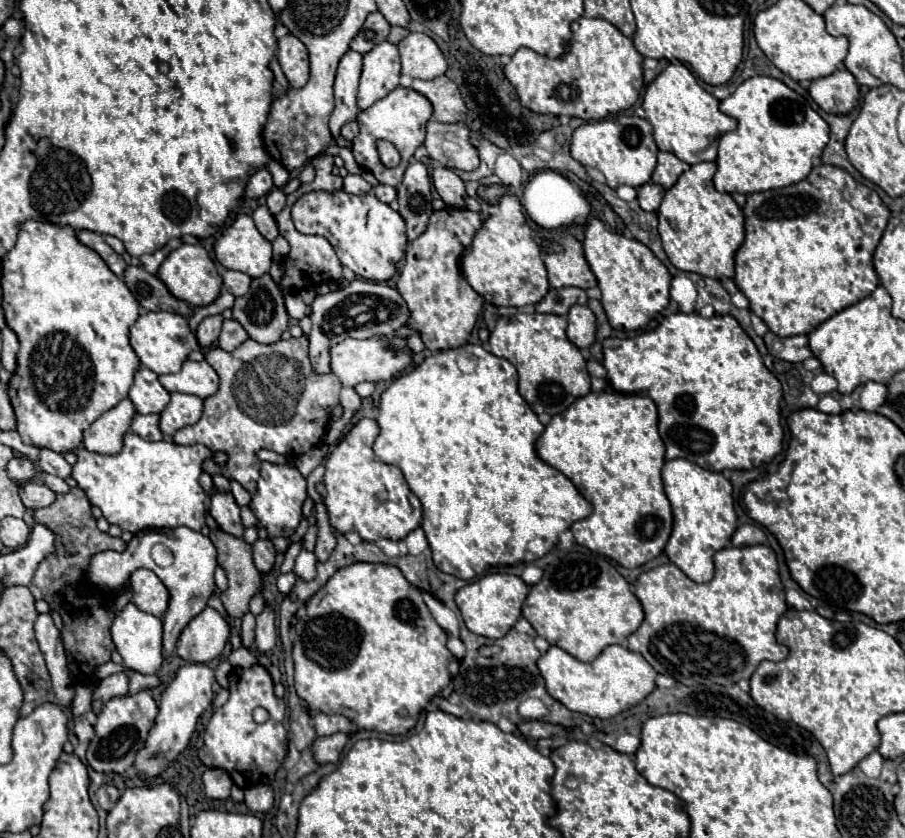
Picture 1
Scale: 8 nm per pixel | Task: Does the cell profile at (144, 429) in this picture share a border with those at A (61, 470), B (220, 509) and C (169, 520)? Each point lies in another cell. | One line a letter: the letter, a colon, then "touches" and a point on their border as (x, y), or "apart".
A: apart
B: apart
C: touches (146, 438)

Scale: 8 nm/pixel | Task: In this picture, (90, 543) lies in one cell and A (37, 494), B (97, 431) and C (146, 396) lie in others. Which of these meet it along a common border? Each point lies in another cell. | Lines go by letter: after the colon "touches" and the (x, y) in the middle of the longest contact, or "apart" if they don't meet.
A: touches (48, 505)
B: apart
C: apart

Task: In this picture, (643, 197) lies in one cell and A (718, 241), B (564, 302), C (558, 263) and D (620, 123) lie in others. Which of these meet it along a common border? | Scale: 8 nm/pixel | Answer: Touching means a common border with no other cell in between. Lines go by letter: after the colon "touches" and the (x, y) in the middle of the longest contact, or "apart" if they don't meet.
A: touches (662, 200)
B: apart
C: apart
D: touches (642, 184)

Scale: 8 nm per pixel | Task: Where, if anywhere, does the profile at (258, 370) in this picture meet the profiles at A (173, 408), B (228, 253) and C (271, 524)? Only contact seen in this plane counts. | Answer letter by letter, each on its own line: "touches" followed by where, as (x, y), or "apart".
A: touches (190, 424)
B: apart
C: touches (258, 477)

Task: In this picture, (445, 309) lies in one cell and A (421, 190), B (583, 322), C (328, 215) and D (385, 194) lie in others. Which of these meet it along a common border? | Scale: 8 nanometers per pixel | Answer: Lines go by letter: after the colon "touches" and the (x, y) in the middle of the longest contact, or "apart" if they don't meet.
A: touches (424, 229)
B: apart
C: touches (405, 250)
D: apart

